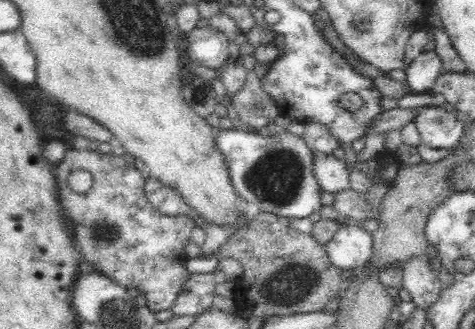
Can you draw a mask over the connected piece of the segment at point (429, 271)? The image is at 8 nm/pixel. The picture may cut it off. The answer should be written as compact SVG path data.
M427 256L412 257L405 262L402 270L401 286L409 293L416 309L427 313L431 305L437 306L443 289L437 272L429 266Z

